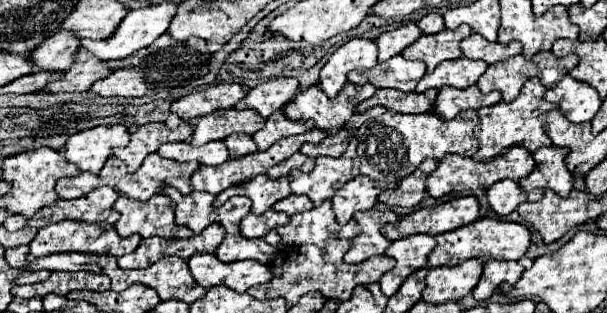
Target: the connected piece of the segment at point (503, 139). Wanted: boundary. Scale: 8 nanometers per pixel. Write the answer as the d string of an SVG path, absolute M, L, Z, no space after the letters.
M528 79L518 95L516 101L512 103L496 103L496 105L490 105L490 107L482 107L478 111L480 115L480 123L476 125L476 139L480 143L476 155L472 157L474 161L488 161L492 157L498 157L500 153L504 153L508 147L514 147L514 145L520 145L520 147L526 147L528 151L536 151L540 147L550 147L552 141L550 137L544 133L542 129L542 123L538 123L538 117L544 113L544 111L550 111L550 109L556 109L556 105L544 101L544 93L546 93L546 87L538 81L538 79Z

